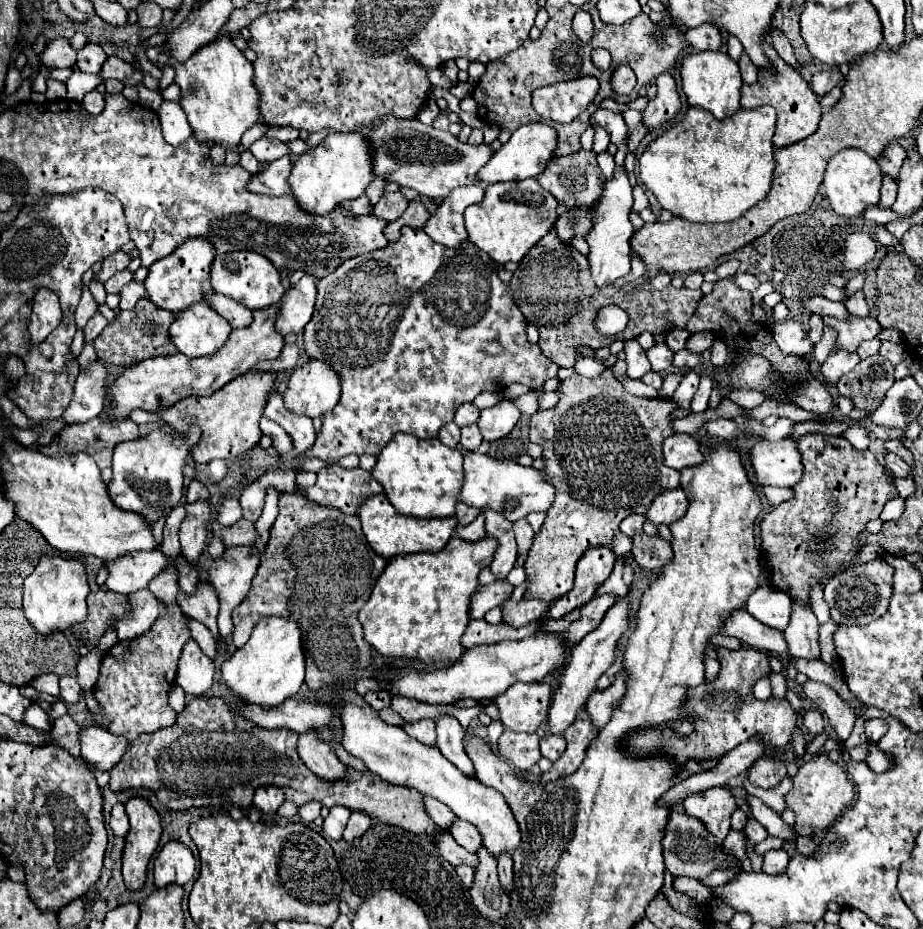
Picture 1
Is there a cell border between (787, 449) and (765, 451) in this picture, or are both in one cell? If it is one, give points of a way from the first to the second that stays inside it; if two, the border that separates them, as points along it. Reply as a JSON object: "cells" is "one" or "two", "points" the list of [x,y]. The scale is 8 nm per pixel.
{"cells":"one","points":[[777,454]]}

